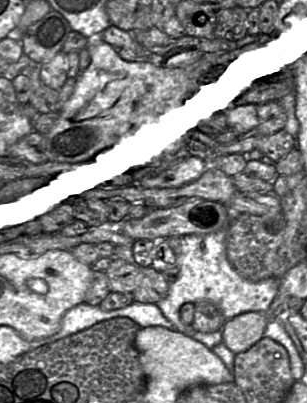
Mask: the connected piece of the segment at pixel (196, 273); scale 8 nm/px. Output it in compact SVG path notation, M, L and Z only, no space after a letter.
M226 226L216 232L181 236L181 251L176 257L176 264L180 270L178 278L171 282L168 294L156 304L177 331L210 350L222 342L221 330L203 333L195 330L191 324L185 324L180 317L180 307L184 303L210 302L219 309L226 321L247 312L265 314L278 293L278 279L267 278L252 282L242 278L232 267L226 253Z

